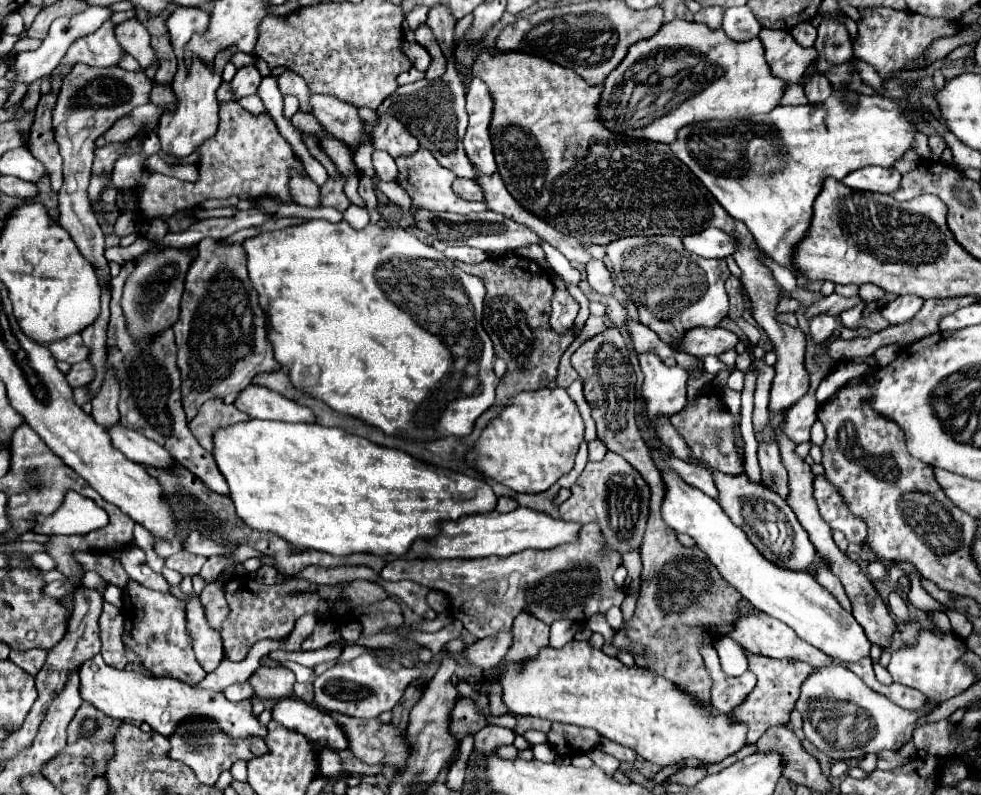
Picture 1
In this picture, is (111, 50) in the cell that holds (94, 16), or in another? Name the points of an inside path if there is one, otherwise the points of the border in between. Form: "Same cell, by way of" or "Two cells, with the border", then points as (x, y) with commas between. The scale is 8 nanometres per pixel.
Two cells, with the border (57, 71), (61, 59), (64, 59), (69, 47), (78, 38), (93, 34), (105, 21), (111, 18)

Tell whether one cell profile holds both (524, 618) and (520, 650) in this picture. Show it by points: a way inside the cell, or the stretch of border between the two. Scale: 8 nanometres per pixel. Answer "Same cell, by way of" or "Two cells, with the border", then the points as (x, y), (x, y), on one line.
Same cell, by way of (523, 634)

